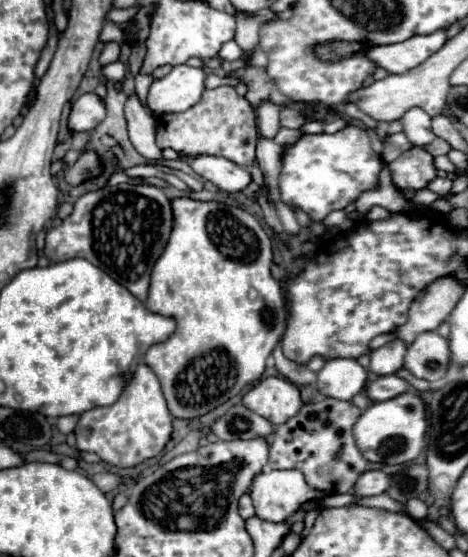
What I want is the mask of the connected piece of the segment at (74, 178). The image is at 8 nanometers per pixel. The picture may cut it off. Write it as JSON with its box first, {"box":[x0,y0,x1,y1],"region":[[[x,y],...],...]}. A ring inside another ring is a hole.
{"box":[65,150,103,186],"region":[[[85,150],[85,152],[79,156],[79,160],[77,160],[73,166],[69,166],[69,170],[67,170],[67,174],[65,174],[65,182],[67,182],[69,186],[79,186],[79,184],[85,182],[85,180],[97,178],[97,176],[101,174],[101,170],[103,170],[101,158],[99,158],[93,150]]]}

